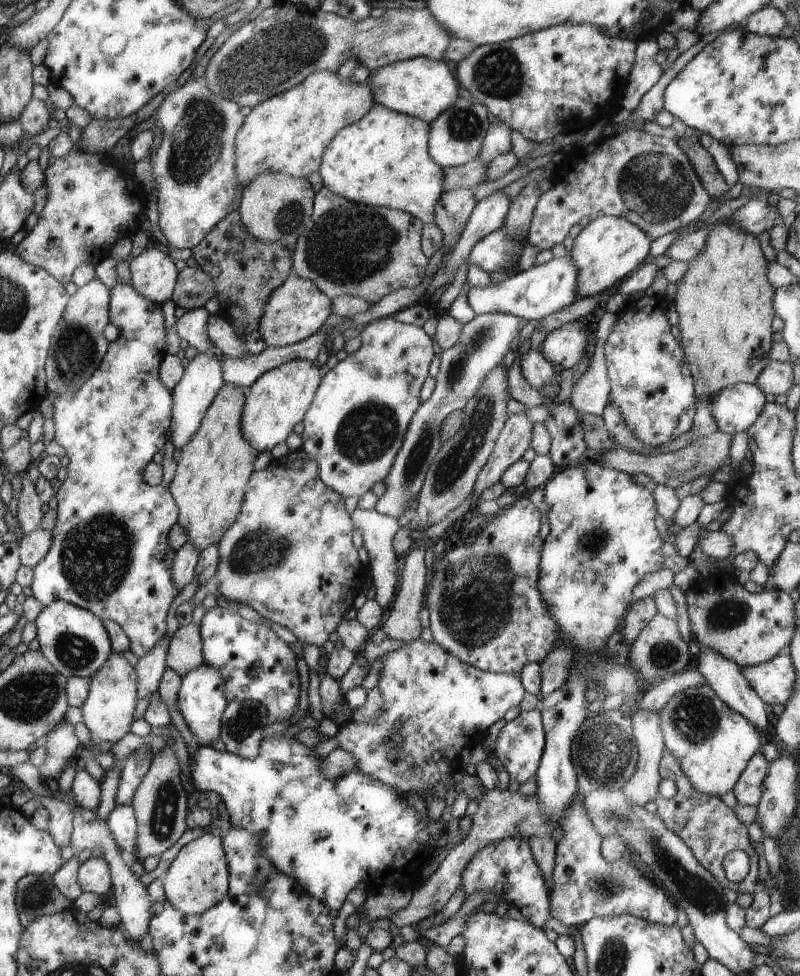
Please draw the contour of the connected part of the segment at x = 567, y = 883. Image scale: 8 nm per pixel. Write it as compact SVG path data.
M578 794L559 818L562 838L557 844L555 866L552 871L549 899L551 917L577 928L593 917L631 915L662 924L677 926L677 906L668 893L640 875L640 870L628 860L608 862L601 854L602 836L596 832L584 804L584 795Z

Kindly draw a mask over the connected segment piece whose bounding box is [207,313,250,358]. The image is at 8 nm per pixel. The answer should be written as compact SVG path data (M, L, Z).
M212 313L207 322L208 338L216 348L229 357L250 355L244 338L235 333L235 328L219 313Z

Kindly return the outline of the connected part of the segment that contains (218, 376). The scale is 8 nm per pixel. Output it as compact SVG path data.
M198 353L191 361L186 362L182 380L172 389L175 395L175 406L172 411L172 426L169 442L172 450L180 450L191 442L203 424L208 407L217 398L224 386L223 365L213 353Z

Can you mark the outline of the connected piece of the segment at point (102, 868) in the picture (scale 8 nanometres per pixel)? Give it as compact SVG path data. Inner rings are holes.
M90 857L77 872L80 888L84 893L106 896L111 889L111 874L104 857Z

